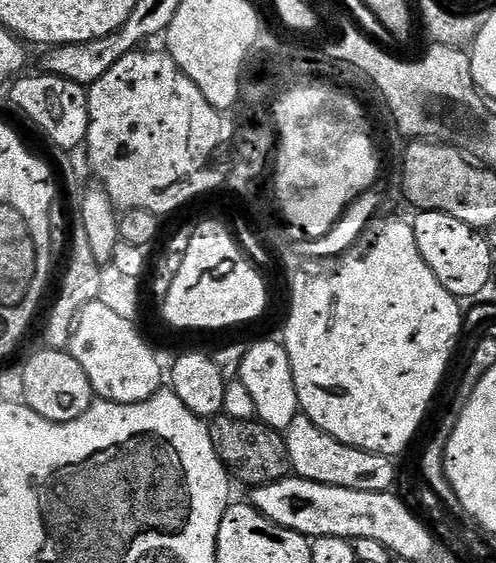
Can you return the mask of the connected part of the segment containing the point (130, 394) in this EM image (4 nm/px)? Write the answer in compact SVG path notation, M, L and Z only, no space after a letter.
M98 299L83 306L77 316L67 351L79 366L83 366L83 374L87 374L94 393L100 399L134 404L162 391L163 366L157 361L157 352L149 349L148 342L137 333L135 325L133 320L115 314L115 310L103 306Z

